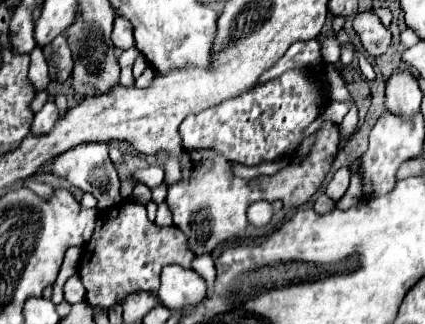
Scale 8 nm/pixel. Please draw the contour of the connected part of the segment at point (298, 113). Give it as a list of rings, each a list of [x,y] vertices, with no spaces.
[[[291,69],[283,75],[259,83],[235,99],[227,99],[205,111],[187,115],[179,125],[185,151],[211,149],[227,161],[247,167],[275,161],[293,145],[301,143],[305,129],[319,117],[325,107],[325,97],[319,83],[305,69]]]

